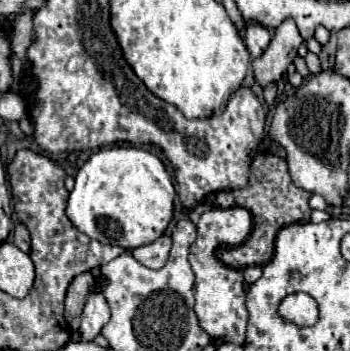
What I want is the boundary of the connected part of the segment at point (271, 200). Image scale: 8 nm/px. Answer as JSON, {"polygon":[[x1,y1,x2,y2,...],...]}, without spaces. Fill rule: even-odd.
{"polygon":[[258,153,250,167,250,181,246,187,236,191,220,191,216,195,216,203,220,207,246,207,254,217,254,231,240,247,224,247,218,249,218,259,234,269,244,269,248,265,266,265,274,253,274,241,278,231,284,225,310,221,312,209,308,207,310,193,296,187,290,179,286,161,272,153]]}

